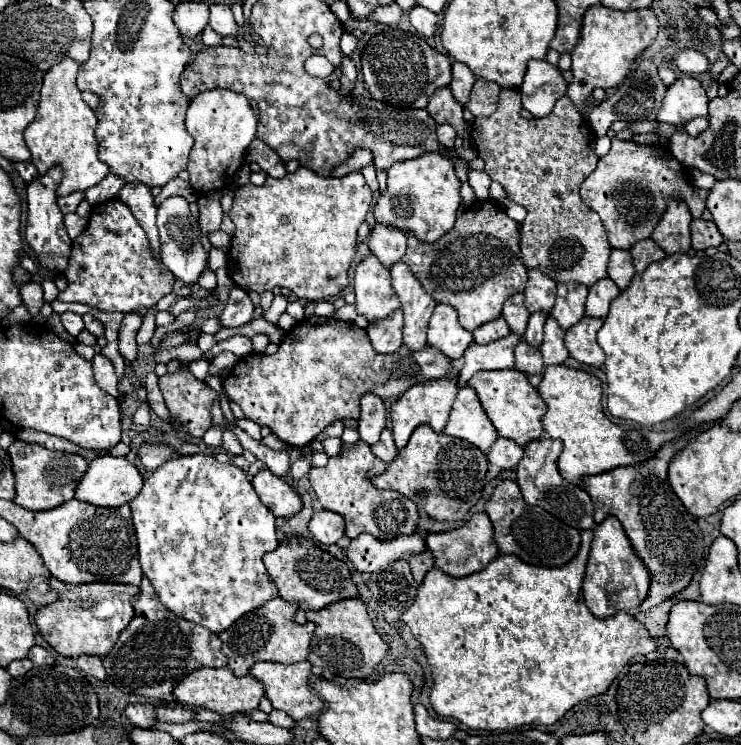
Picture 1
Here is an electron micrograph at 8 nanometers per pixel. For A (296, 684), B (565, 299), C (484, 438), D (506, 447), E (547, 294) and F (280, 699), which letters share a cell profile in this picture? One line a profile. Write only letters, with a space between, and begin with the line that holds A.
A F
B
C
D
E

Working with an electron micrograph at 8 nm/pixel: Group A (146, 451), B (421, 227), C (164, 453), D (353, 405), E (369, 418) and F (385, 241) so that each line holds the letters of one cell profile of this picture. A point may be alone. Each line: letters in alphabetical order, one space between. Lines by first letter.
A C
B
D
E
F

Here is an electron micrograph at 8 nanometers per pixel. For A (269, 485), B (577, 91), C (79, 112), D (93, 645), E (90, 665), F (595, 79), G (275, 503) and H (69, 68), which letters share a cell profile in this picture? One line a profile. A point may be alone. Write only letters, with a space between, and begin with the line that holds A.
A G
B F
C H
D
E

